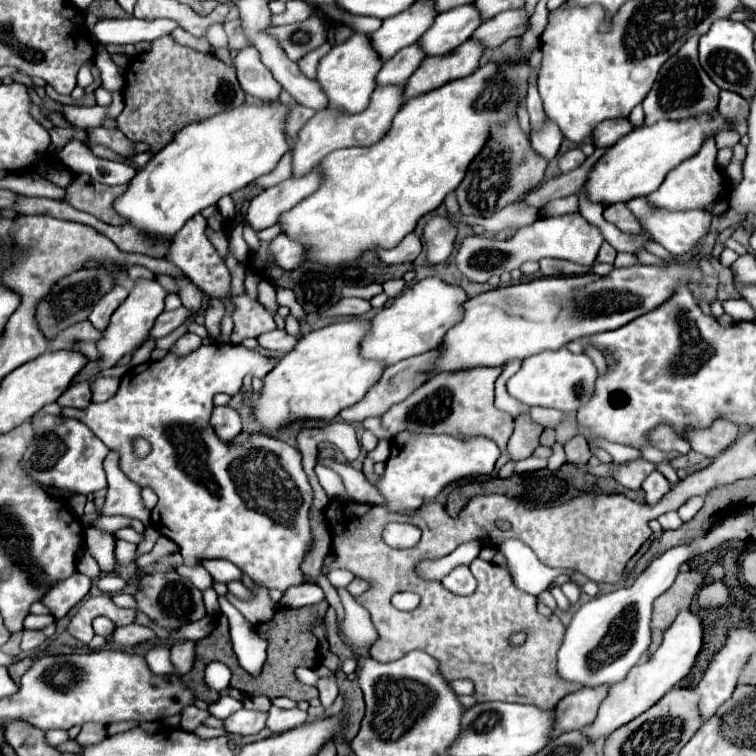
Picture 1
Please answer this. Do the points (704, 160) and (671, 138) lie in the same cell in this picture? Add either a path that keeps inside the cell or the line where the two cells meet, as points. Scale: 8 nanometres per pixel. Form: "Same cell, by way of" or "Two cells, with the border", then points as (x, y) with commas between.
Two cells, with the border (646, 197), (662, 185), (664, 178), (668, 175), (668, 172), (672, 171), (672, 168), (683, 163), (690, 156), (695, 156), (707, 139), (715, 137)

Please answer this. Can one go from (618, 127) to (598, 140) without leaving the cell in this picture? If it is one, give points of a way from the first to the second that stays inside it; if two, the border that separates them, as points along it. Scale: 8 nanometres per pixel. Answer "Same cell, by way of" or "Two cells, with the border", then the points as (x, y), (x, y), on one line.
Same cell, by way of (609, 135)

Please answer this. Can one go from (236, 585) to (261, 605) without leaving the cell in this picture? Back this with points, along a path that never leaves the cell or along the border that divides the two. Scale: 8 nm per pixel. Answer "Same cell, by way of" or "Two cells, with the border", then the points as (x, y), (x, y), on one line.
Two cells, with the border (229, 593), (235, 595), (236, 598), (242, 599), (243, 601), (250, 601), (253, 600), (253, 591)

